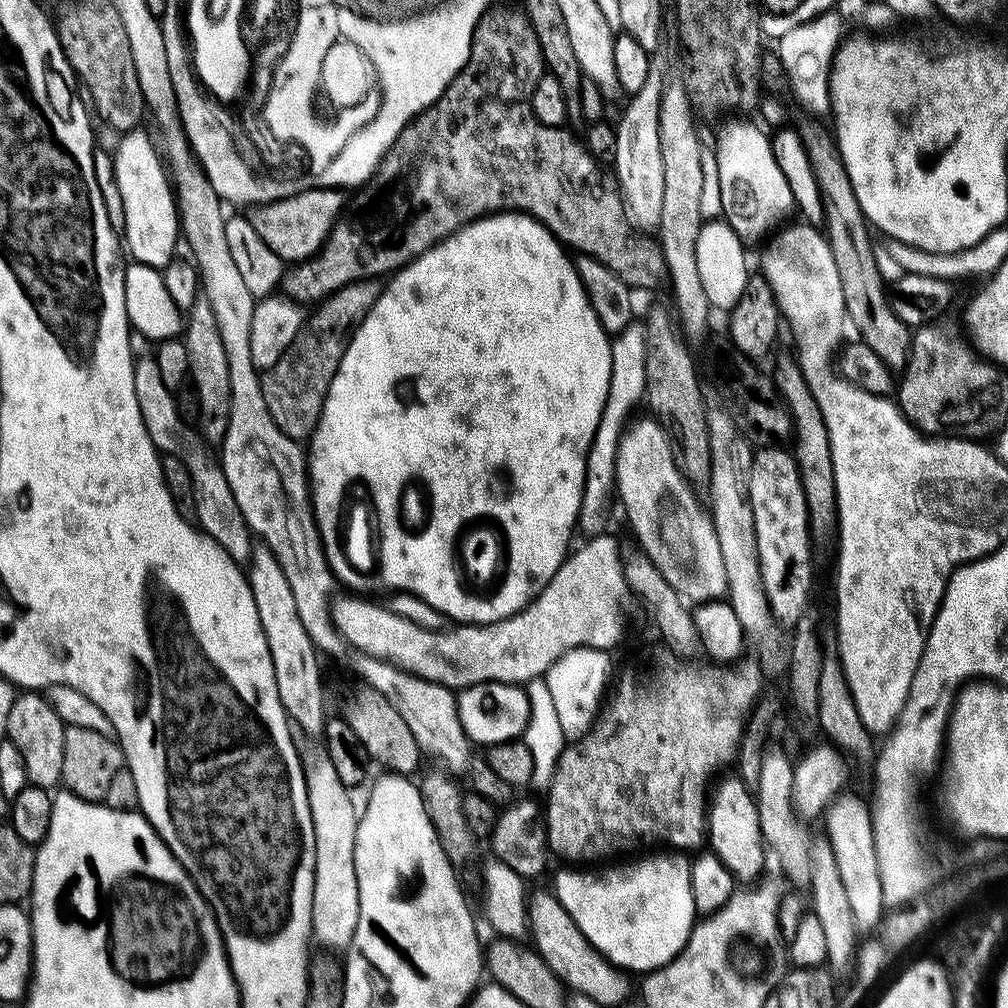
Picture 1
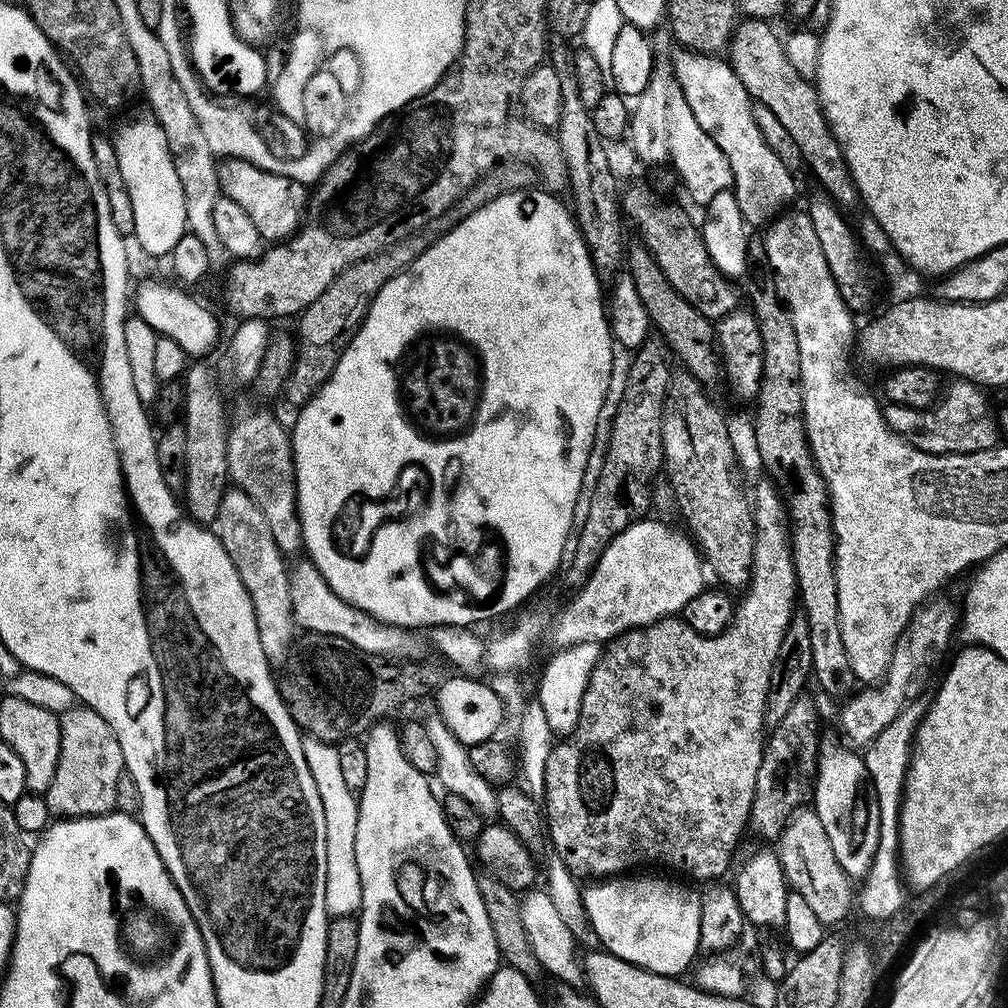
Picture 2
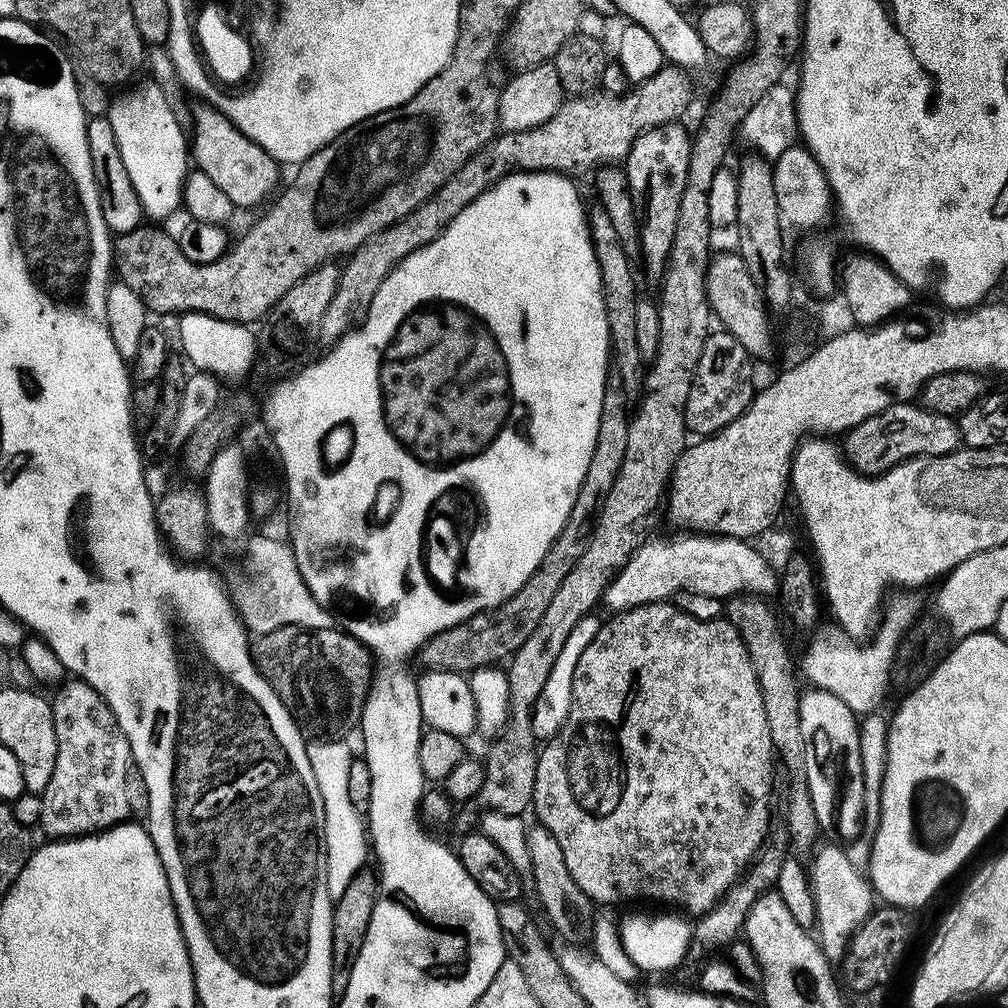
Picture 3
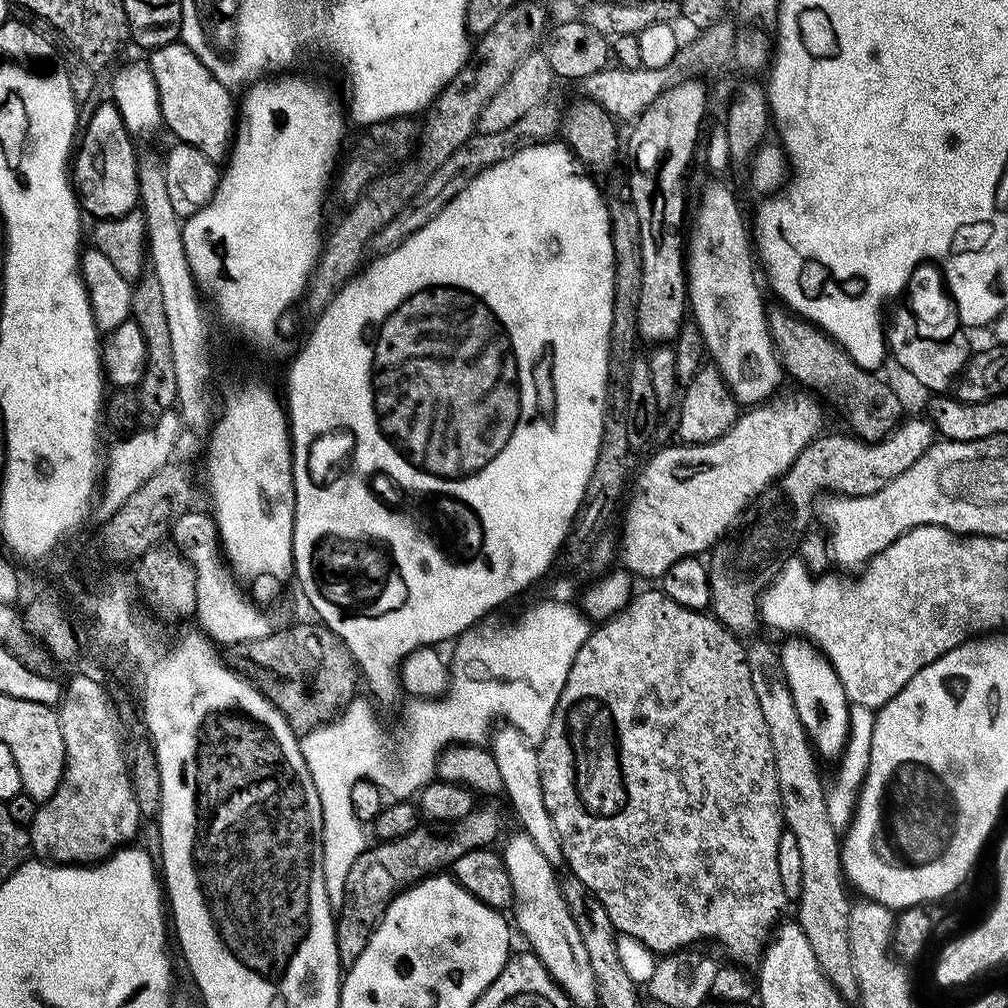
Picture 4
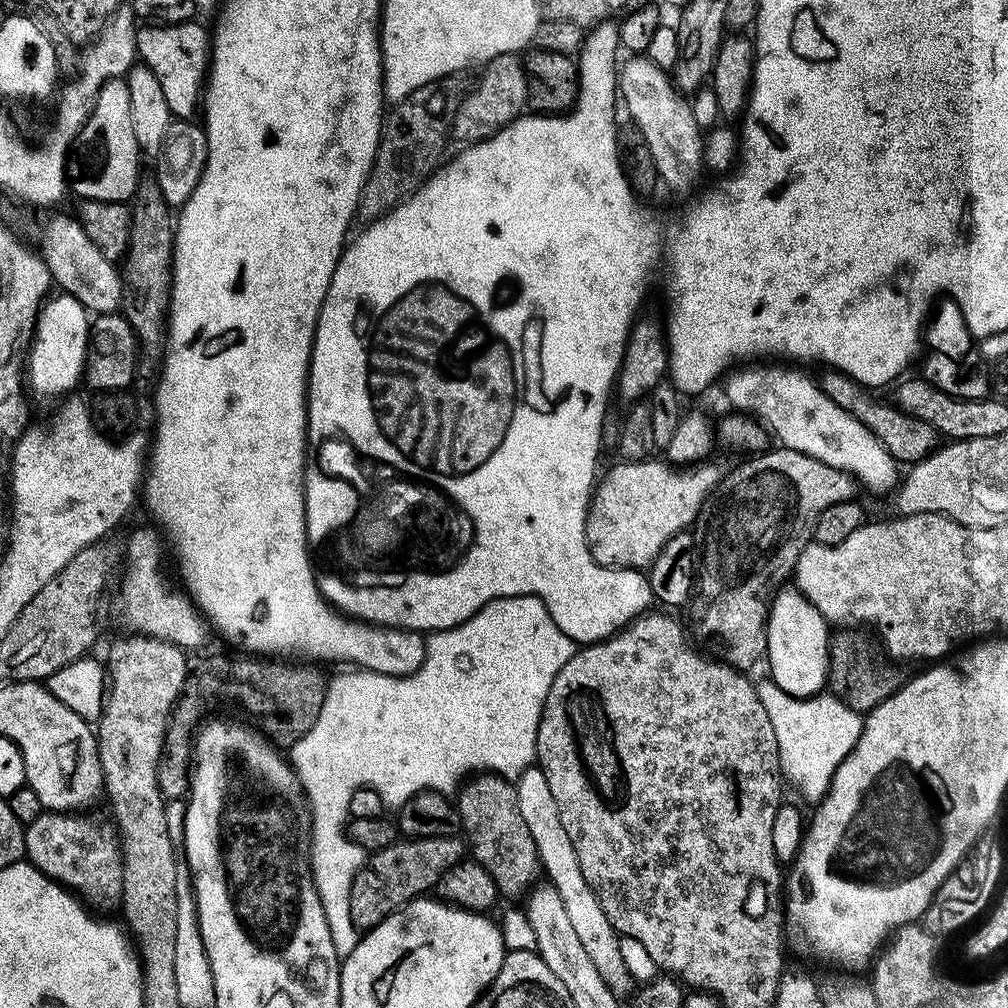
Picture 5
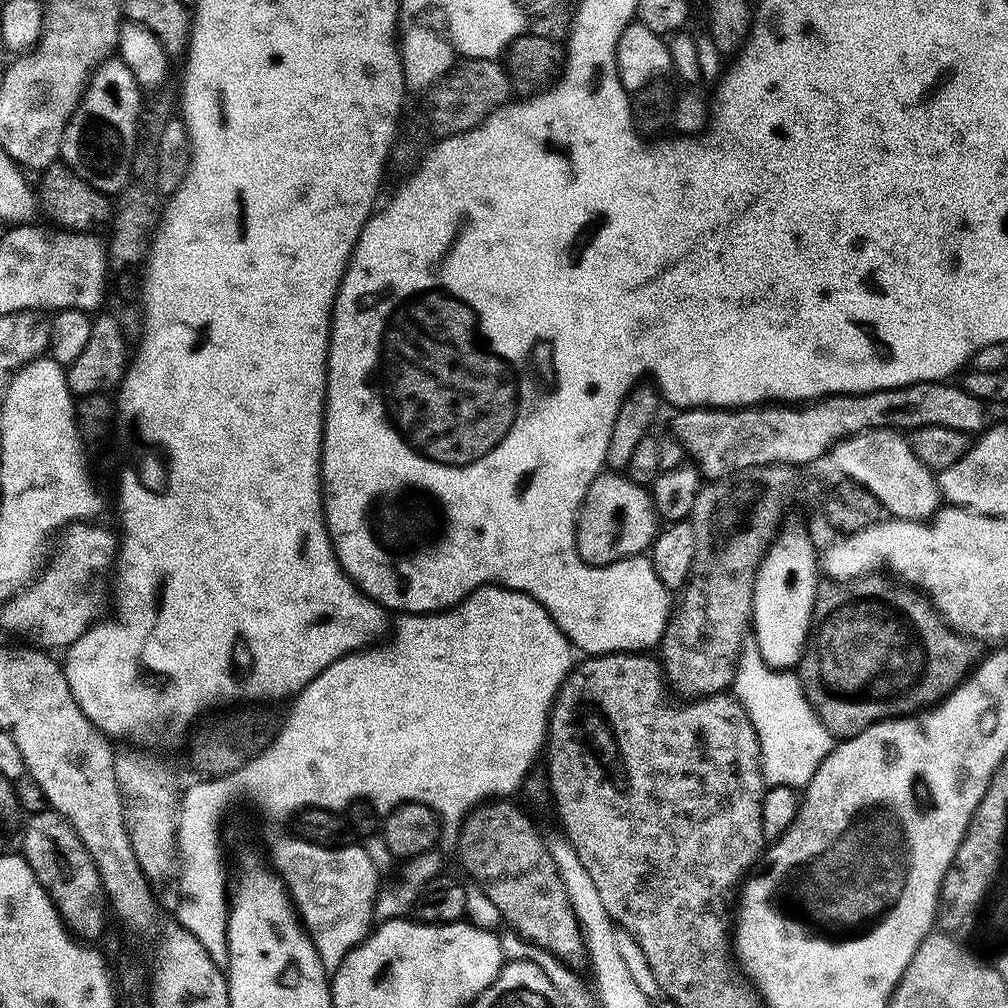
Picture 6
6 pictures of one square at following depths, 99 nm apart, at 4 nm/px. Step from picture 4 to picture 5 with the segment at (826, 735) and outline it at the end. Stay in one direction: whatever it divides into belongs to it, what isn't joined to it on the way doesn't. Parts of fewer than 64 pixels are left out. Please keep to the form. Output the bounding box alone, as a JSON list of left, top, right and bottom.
[766,586,830,698]

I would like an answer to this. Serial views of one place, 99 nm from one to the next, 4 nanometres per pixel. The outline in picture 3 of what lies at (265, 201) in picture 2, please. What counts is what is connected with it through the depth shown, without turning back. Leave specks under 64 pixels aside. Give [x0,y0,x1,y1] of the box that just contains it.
[190,106,281,209]

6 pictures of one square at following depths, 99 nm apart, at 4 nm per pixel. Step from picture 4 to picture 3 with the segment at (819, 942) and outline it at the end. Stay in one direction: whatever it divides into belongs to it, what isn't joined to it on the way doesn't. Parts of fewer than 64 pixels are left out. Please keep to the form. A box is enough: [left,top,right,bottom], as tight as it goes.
[726,594,821,849]

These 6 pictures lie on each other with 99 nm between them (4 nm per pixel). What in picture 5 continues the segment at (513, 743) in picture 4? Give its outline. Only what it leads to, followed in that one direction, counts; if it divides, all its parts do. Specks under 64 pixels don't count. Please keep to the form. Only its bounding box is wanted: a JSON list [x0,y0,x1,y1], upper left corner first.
[515,766,632,990]

